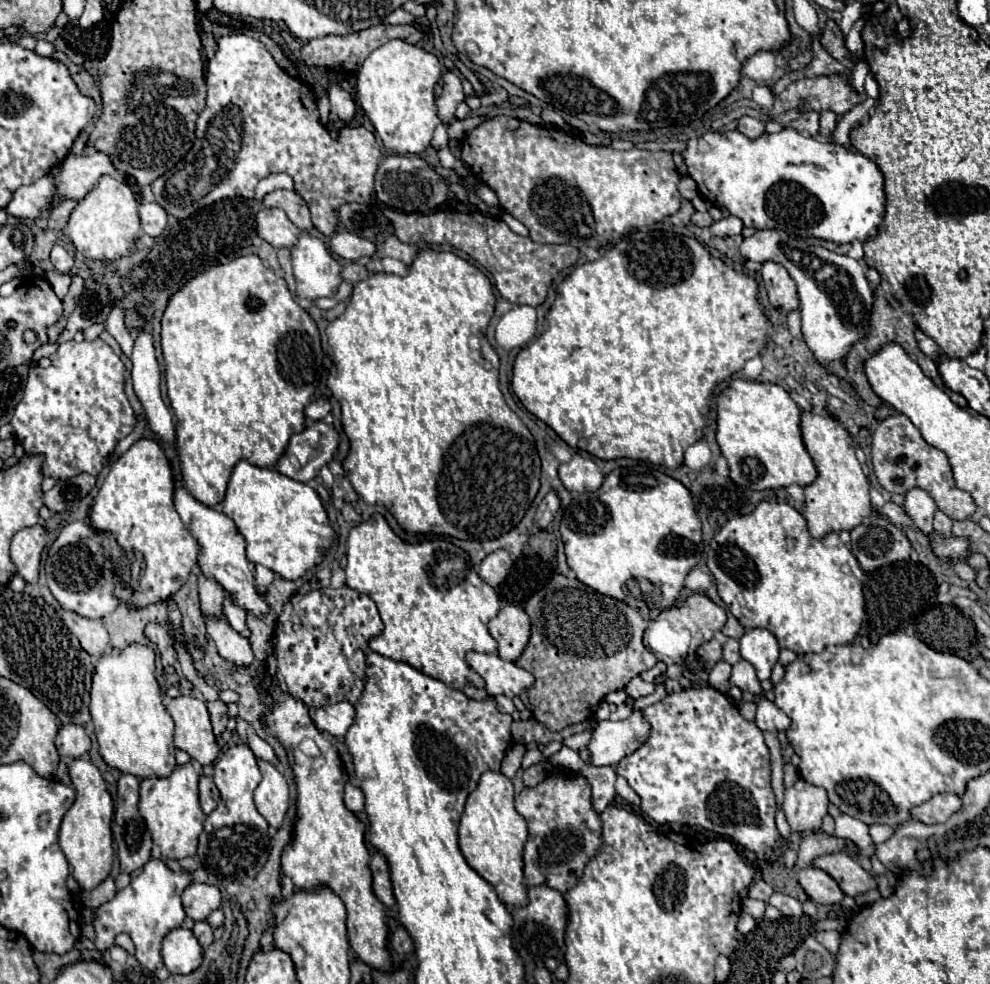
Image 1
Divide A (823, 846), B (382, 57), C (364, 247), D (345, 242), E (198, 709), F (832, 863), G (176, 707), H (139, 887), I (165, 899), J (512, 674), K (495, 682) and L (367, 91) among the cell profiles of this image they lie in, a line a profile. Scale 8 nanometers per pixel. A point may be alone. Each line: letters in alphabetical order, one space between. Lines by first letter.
A
B L
C D
E G
F
H I
J K

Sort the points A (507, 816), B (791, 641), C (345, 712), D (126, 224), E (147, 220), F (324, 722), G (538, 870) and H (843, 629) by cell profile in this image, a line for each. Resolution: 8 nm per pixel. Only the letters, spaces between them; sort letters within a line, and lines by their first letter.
A
B H
C F
D
E
G

